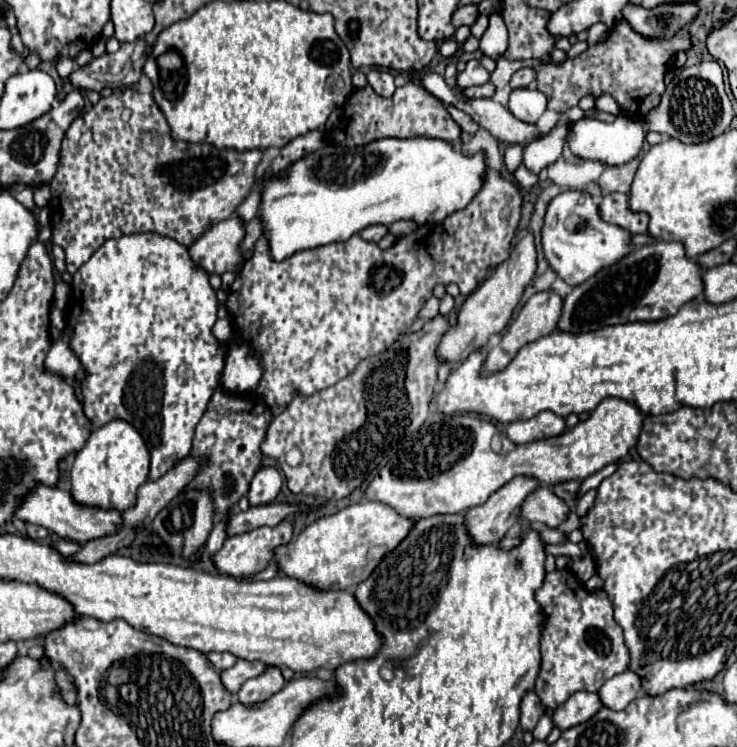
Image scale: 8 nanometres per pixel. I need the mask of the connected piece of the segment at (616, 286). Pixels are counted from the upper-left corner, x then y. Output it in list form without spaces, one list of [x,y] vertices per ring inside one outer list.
[[[654,241],[644,247],[632,249],[626,257],[616,261],[614,265],[598,271],[594,277],[584,281],[582,285],[572,287],[568,295],[562,299],[562,315],[558,319],[556,331],[566,333],[588,333],[592,329],[604,329],[604,325],[620,325],[624,321],[662,321],[664,317],[672,317],[680,305],[692,301],[702,293],[702,269],[696,261],[690,261],[684,255],[684,245],[678,241]]]

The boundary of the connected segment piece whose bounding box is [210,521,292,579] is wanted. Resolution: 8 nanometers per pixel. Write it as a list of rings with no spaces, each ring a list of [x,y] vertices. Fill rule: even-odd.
[[[284,521],[274,529],[272,527],[258,527],[254,531],[228,537],[224,547],[218,553],[214,553],[210,559],[212,559],[218,573],[246,579],[246,577],[254,577],[256,573],[266,569],[272,563],[272,549],[278,549],[280,545],[288,545],[288,541],[292,541],[292,525],[290,525],[290,521]]]

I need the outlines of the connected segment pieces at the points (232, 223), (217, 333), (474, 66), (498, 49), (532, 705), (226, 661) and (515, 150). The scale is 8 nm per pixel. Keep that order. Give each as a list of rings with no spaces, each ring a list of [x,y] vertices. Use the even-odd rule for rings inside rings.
[[[238,217],[220,221],[210,231],[206,231],[194,245],[188,247],[196,267],[206,273],[222,275],[226,271],[240,271],[240,241],[244,237],[244,223]]]
[[[218,319],[216,325],[212,327],[212,333],[218,341],[222,343],[228,343],[232,337],[234,337],[234,325],[230,319]]]
[[[476,59],[468,61],[466,63],[466,69],[462,73],[458,73],[458,87],[460,89],[474,87],[474,85],[484,85],[488,81],[490,81],[490,73]]]
[[[498,13],[490,15],[490,25],[488,31],[484,33],[484,37],[480,39],[480,51],[486,57],[492,57],[494,61],[498,61],[504,55],[504,49],[508,49],[508,33],[506,33],[506,25],[502,21],[502,17]]]
[[[528,691],[520,701],[520,725],[522,725],[522,729],[532,731],[542,715],[544,715],[544,707],[540,705],[540,697],[536,697],[534,691]]]
[[[208,653],[208,659],[212,661],[212,665],[214,665],[218,671],[230,669],[230,667],[236,663],[236,657],[232,657],[232,653]]]
[[[508,143],[506,145],[504,163],[506,163],[508,171],[514,171],[522,163],[522,151],[524,151],[524,145],[520,145],[520,143]]]

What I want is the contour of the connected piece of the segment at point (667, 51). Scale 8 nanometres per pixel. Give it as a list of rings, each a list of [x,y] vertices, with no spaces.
[[[620,21],[616,27],[610,29],[608,37],[592,47],[588,47],[582,55],[574,59],[566,59],[562,65],[552,61],[538,63],[534,67],[536,73],[536,87],[548,97],[548,109],[552,111],[566,111],[586,95],[594,99],[602,95],[612,95],[618,103],[620,111],[636,121],[646,121],[648,113],[660,103],[664,95],[664,75],[666,65],[670,59],[680,51],[692,49],[692,35],[688,27],[680,29],[672,39],[652,39],[636,33],[628,21]]]

